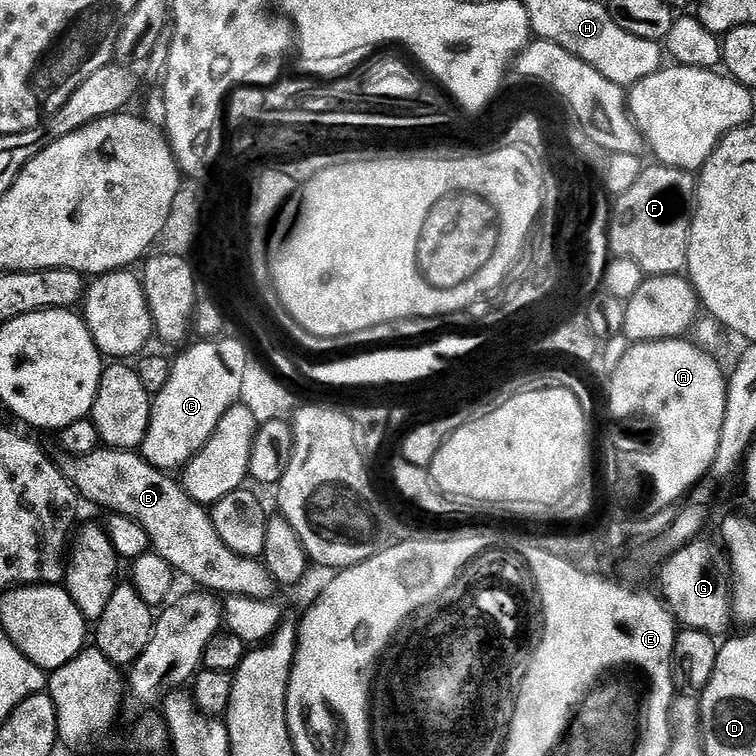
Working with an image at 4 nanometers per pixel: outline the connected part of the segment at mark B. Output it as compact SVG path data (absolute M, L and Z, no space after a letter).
M100 446L95 452L85 456L61 455L58 467L61 474L72 483L73 488L81 497L84 496L92 504L100 508L109 508L109 513L126 518L134 518L152 543L151 551L157 552L165 562L172 567L173 572L193 580L193 585L207 590L213 594L225 592L225 597L242 597L271 601L278 591L276 579L264 564L263 559L254 556L243 556L226 546L226 542L219 537L212 521L212 513L205 505L200 504L185 490L179 479L173 478L169 473L155 468L153 464L144 461L143 455L132 450L121 450Z

